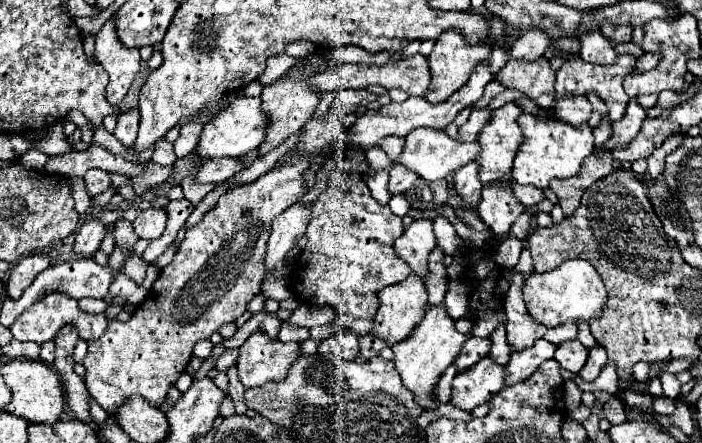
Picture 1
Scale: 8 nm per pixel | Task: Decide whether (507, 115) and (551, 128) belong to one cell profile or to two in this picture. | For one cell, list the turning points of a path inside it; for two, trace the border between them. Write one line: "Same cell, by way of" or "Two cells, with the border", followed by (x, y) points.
Two cells, with the border (509, 176), (517, 156), (517, 151), (519, 150), (519, 145), (523, 142), (523, 134), (517, 123), (518, 116), (522, 112)

